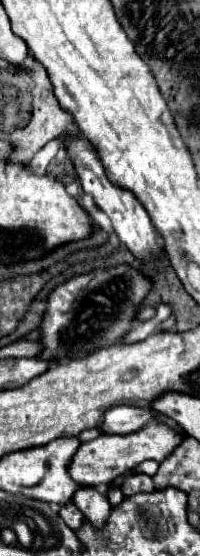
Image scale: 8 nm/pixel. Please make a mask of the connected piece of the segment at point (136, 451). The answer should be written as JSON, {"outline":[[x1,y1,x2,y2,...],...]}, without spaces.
{"outline":[[149,421,139,431,131,433,131,437,105,437,105,435,99,435,97,439,93,439,89,443,83,443,77,449,77,453,71,461,69,473,81,485,105,487,105,485,113,483,117,477,131,471,135,465,139,465,147,459,153,459,157,463,165,461,181,441,183,441,183,435,177,429,163,423,163,421]]}

